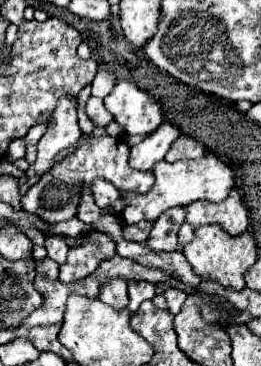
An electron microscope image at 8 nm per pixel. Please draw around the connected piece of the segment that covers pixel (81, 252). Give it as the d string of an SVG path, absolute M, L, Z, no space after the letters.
M91 231L87 235L87 241L81 243L79 247L69 249L67 263L59 267L59 281L69 285L73 281L85 279L89 273L93 273L105 259L117 255L115 245L109 235Z

